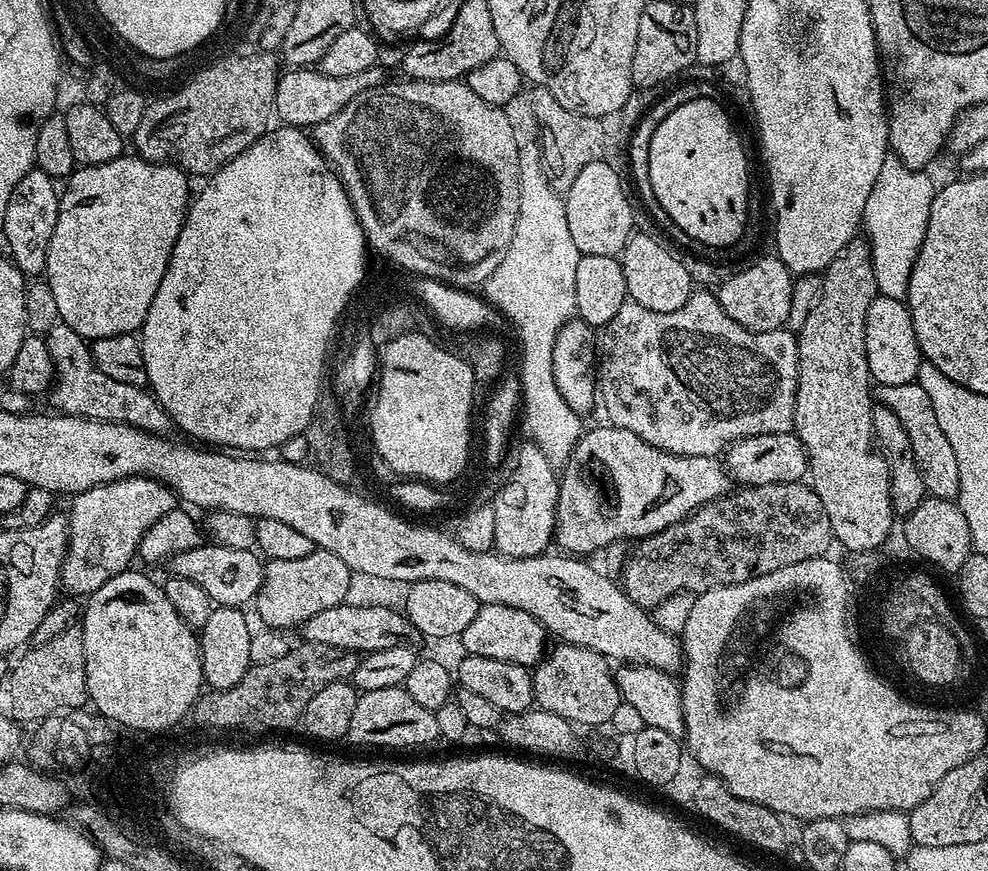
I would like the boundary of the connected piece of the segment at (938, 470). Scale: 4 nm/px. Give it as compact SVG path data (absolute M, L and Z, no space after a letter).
M918 383L902 386L883 386L878 392L879 403L884 404L906 426L906 434L910 434L910 446L914 450L914 462L918 462L918 470L924 479L927 495L956 500L958 497L958 461L946 433L941 429L938 417L934 415L934 406L926 395L926 390Z

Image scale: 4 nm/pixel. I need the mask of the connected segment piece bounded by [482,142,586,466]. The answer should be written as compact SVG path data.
M527 142L520 145L518 158L518 222L514 222L514 238L510 238L510 250L506 250L506 258L498 262L494 274L482 286L483 295L489 304L496 308L505 321L516 327L520 335L520 348L524 353L520 356L518 377L523 392L522 424L528 427L531 441L553 466L567 464L574 446L586 431L581 413L570 410L566 398L562 398L562 390L558 390L558 382L554 378L554 342L560 333L560 327L576 316L576 299L574 298L574 274L578 270L581 254L578 246L574 246L574 237L570 235L570 226L566 222L566 206L564 196L550 186L546 179L546 170L540 157L539 143Z

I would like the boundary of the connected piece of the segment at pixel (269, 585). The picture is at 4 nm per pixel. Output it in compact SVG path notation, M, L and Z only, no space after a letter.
M321 548L306 554L306 558L291 562L268 560L264 566L264 581L254 601L254 609L260 615L259 623L277 630L299 629L307 620L314 618L314 614L345 603L349 599L348 587L352 580L354 574L346 562L342 562L338 554L330 554Z

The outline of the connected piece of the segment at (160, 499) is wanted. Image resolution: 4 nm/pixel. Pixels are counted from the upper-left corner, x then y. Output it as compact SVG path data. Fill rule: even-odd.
M127 476L109 484L99 484L77 493L71 500L68 549L60 571L60 587L76 598L91 596L106 586L110 578L129 571L131 564L128 563L137 559L146 530L178 504L176 493L151 476Z

